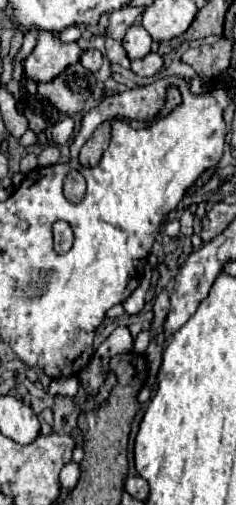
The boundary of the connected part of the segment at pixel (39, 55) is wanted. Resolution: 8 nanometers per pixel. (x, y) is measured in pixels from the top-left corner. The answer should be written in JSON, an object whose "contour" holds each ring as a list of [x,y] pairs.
{"contour":[[[43,31],[39,33],[37,47],[25,59],[25,75],[37,83],[47,83],[55,79],[63,69],[77,63],[81,57],[81,49],[77,43],[63,43],[59,37]]]}

